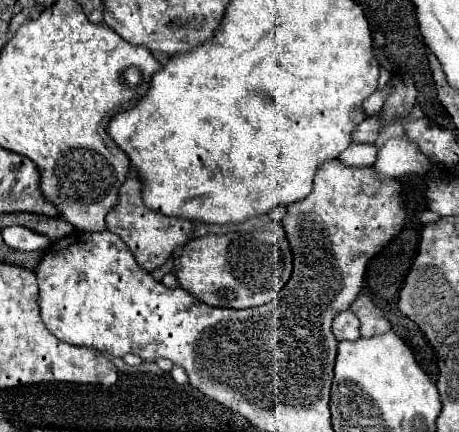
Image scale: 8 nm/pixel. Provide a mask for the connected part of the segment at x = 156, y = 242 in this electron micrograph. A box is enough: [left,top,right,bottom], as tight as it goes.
[105,173,195,273]

